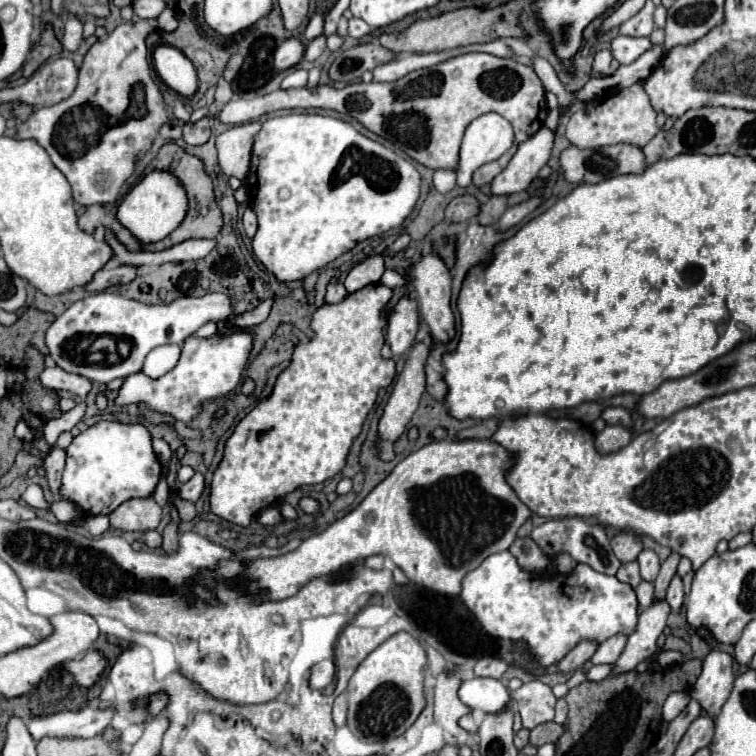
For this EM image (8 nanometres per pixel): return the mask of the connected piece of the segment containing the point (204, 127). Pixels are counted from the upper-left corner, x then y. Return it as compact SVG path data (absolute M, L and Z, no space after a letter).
M205 116L201 120L197 122L189 122L189 124L185 124L183 126L183 140L187 142L187 144L191 144L191 146L201 146L211 136L210 130L210 117Z

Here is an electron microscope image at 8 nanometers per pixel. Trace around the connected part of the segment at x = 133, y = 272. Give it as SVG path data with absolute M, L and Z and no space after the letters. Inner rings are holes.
M107 266L95 272L93 280L85 286L89 292L103 292L113 284L129 284L137 276L137 268L133 266Z

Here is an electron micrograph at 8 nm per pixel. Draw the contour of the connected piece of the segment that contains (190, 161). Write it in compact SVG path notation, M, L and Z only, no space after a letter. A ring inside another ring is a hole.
M169 142L159 150L159 154L155 156L151 168L169 170L171 174L175 174L179 178L181 186L185 188L187 200L189 200L189 210L187 210L185 220L167 236L165 246L173 246L173 244L185 242L189 238L215 238L219 234L221 226L223 226L223 216L221 216L221 210L215 204L213 184L211 184L211 178L207 176L207 172L203 170L203 162L199 158L191 156L191 154L185 154L175 142Z

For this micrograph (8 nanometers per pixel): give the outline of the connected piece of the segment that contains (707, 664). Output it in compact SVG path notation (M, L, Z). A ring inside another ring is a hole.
M711 650L703 660L703 672L691 690L691 698L701 702L709 716L717 716L731 694L733 680L733 656Z

